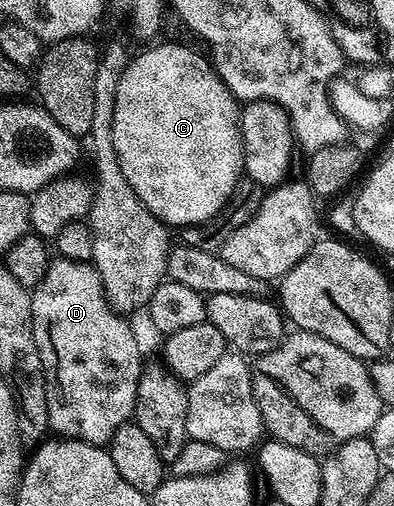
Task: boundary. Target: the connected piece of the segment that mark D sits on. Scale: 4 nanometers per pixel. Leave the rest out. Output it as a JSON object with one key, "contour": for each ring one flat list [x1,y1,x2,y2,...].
{"contour":[[53,258,51,266,46,271,46,277,40,279,31,292,32,296,32,328,34,329,34,341,38,345,38,353,42,357,42,369,46,377,46,405,49,406,49,428,57,436,66,439,81,439,83,443,95,443,97,445,107,445,112,442,114,433,123,423,129,422,133,418,136,410,136,394,138,393,138,381,142,370,140,363,140,343,136,340,136,335,132,332,132,327,127,323,125,316,112,306,102,285,102,277,96,272,95,266,91,262,79,263,69,259]]}

